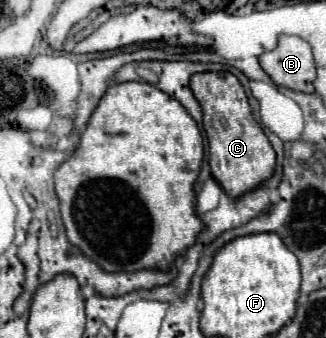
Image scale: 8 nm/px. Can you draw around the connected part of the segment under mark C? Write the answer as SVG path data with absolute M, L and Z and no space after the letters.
M228 71L198 73L190 81L190 89L204 111L204 131L208 137L212 177L232 199L238 199L244 193L260 187L274 173L276 153L262 127L256 123L240 81Z

